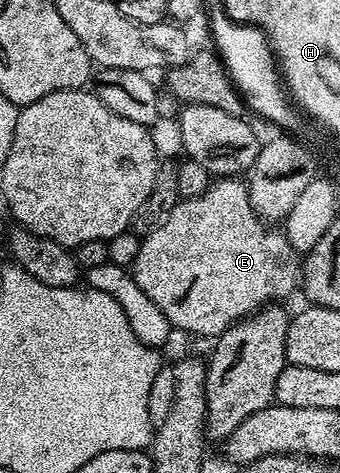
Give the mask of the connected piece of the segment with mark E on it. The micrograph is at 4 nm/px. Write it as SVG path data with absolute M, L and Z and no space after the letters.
M217 179L198 197L178 200L177 206L140 238L131 272L135 283L166 315L172 328L216 339L236 321L256 313L266 303L277 303L299 285L299 254L276 224L267 223L251 207L244 180Z

